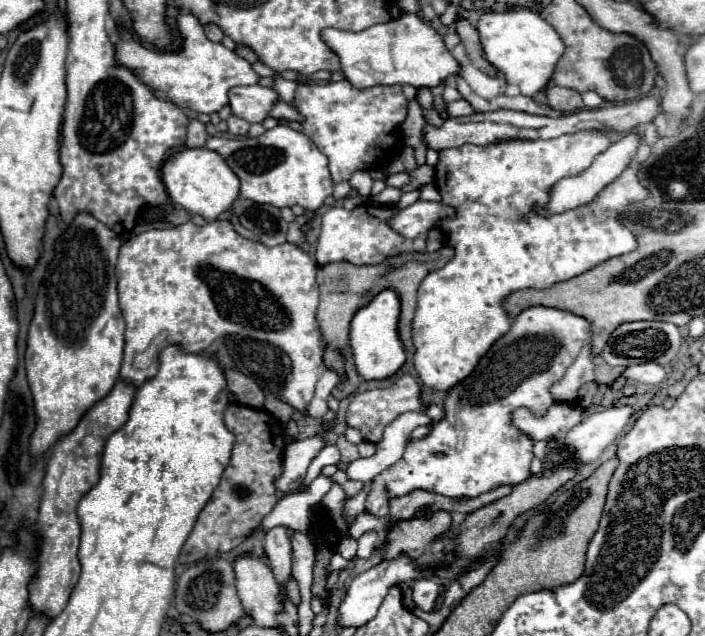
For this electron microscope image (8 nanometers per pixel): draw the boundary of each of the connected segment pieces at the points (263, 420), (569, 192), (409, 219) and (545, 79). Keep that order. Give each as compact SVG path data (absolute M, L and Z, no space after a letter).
M231 403L227 407L225 425L235 435L231 461L229 461L227 469L223 471L219 487L213 491L211 499L207 501L203 511L199 513L195 527L189 533L189 537L187 537L187 541L181 549L181 563L183 565L191 565L191 563L195 563L195 561L199 561L207 555L223 555L223 553L235 549L239 543L243 543L261 525L263 517L269 515L271 509L275 507L275 503L279 501L277 489L275 489L275 479L281 477L281 473L283 473L283 467L281 467L281 459L283 459L283 451L285 451L283 425L275 417L271 417L267 411L253 409L253 407L247 407L247 405L241 405L241 403Z
M623 137L623 141L611 145L611 149L607 149L607 153L601 153L593 161L591 169L583 171L579 177L559 181L559 185L555 185L555 189L551 191L551 201L549 201L547 209L543 209L543 213L563 213L567 209L587 205L587 201L593 201L595 193L599 193L599 189L603 189L603 185L611 183L627 167L627 161L631 161L631 153L635 153L635 137Z
M417 201L405 209L395 209L393 217L389 219L389 225L399 235L407 239L415 239L417 235L437 227L437 221L441 217L451 217L451 215L453 215L453 209L447 205Z
M487 9L477 23L477 31L481 35L485 59L505 75L507 83L517 85L521 95L527 97L535 95L549 83L555 61L559 61L563 55L563 41L559 41L555 29L551 29L551 25L547 25L547 21L543 21L541 15L531 9Z

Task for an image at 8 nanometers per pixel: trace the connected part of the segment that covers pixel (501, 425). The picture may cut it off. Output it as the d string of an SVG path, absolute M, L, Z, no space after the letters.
M527 307L495 345L481 357L475 371L449 389L445 419L419 441L409 441L403 459L375 477L365 509L375 517L389 515L389 499L415 489L431 489L447 497L477 497L495 485L519 485L531 477L533 439L513 425L513 411L527 407L535 417L555 405L551 387L561 381L577 353L591 337L591 323L575 313L553 307Z

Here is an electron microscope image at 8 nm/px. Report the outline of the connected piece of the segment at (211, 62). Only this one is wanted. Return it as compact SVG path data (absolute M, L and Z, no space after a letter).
M181 13L177 17L177 27L183 35L183 49L179 53L167 53L157 49L147 49L135 41L127 31L121 31L121 43L115 49L115 57L121 65L141 71L141 81L153 89L167 91L171 101L189 107L197 113L215 113L229 103L229 89L237 85L259 83L259 75L253 71L251 63L239 57L233 49L207 39L201 21L191 13Z

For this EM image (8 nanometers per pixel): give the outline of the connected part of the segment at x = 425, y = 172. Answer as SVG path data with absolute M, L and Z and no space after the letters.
M421 165L421 167L415 167L411 171L411 181L407 185L401 187L401 191L415 191L427 183L433 181L433 175L435 175L435 169L429 167L429 165Z

